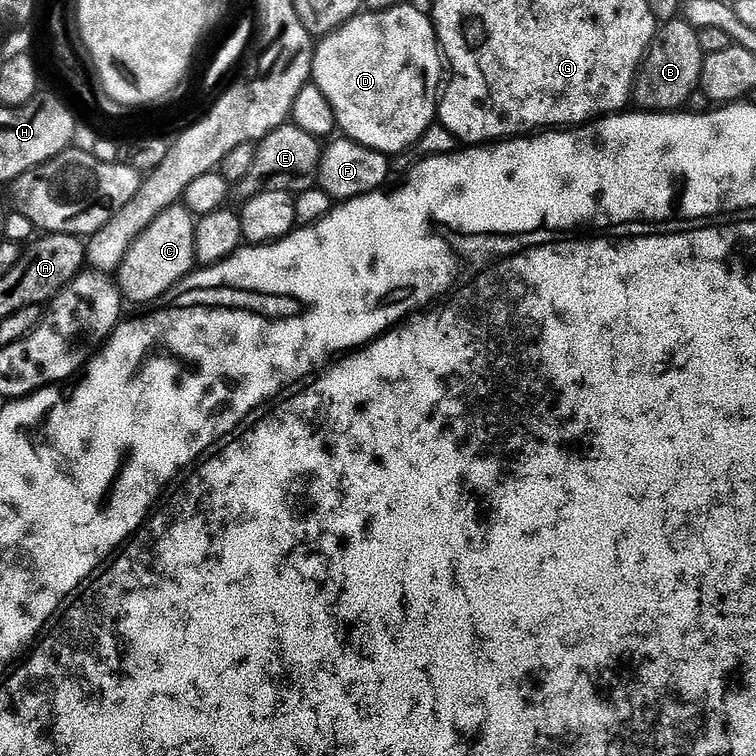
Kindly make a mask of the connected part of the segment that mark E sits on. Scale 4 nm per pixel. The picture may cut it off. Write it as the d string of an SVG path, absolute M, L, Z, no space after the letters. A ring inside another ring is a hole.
M289 122L275 128L265 140L259 141L256 161L246 179L247 195L256 196L265 191L265 188L299 194L317 187L322 157L320 144L317 137L306 134L306 130L302 130L297 124Z

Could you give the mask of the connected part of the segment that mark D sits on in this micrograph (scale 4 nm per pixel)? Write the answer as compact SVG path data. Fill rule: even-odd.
M406 2L394 10L357 14L335 32L329 32L315 45L312 80L326 94L336 115L337 129L347 139L376 152L393 154L406 151L415 140L423 141L427 128L437 119L438 97L442 92L440 68L442 72L442 53L431 15L425 9L423 12L411 8L411 3Z

